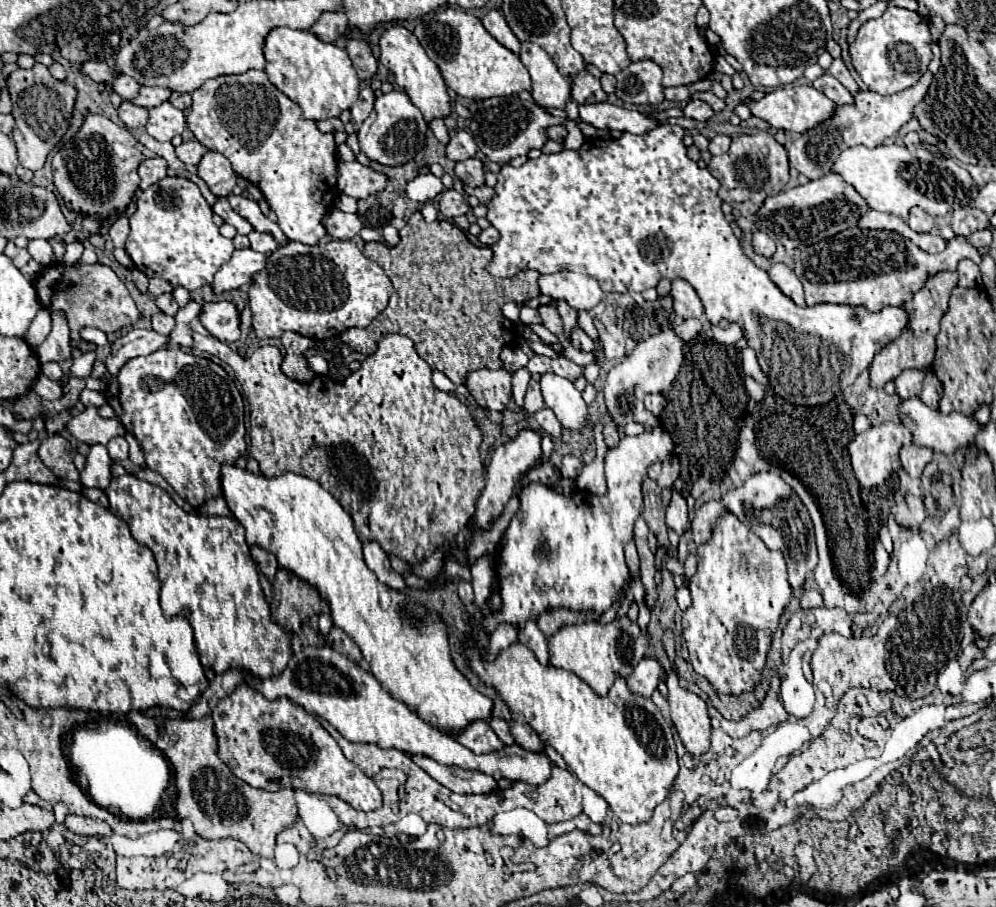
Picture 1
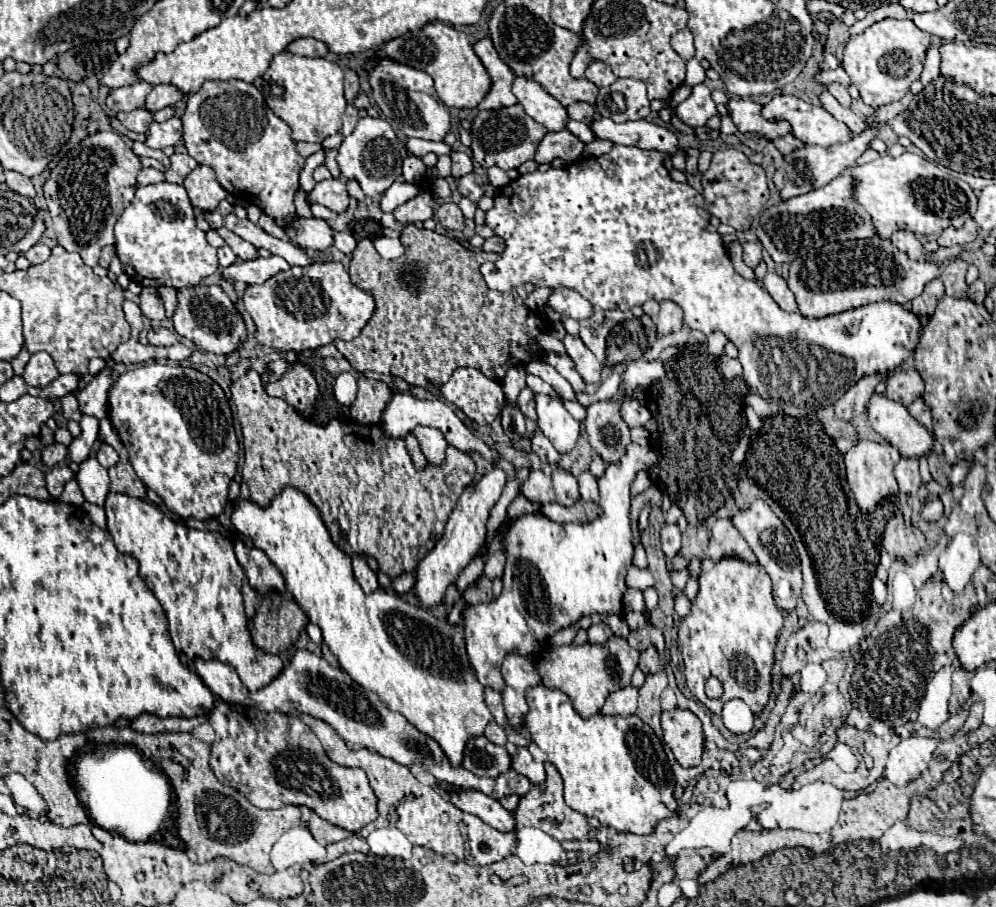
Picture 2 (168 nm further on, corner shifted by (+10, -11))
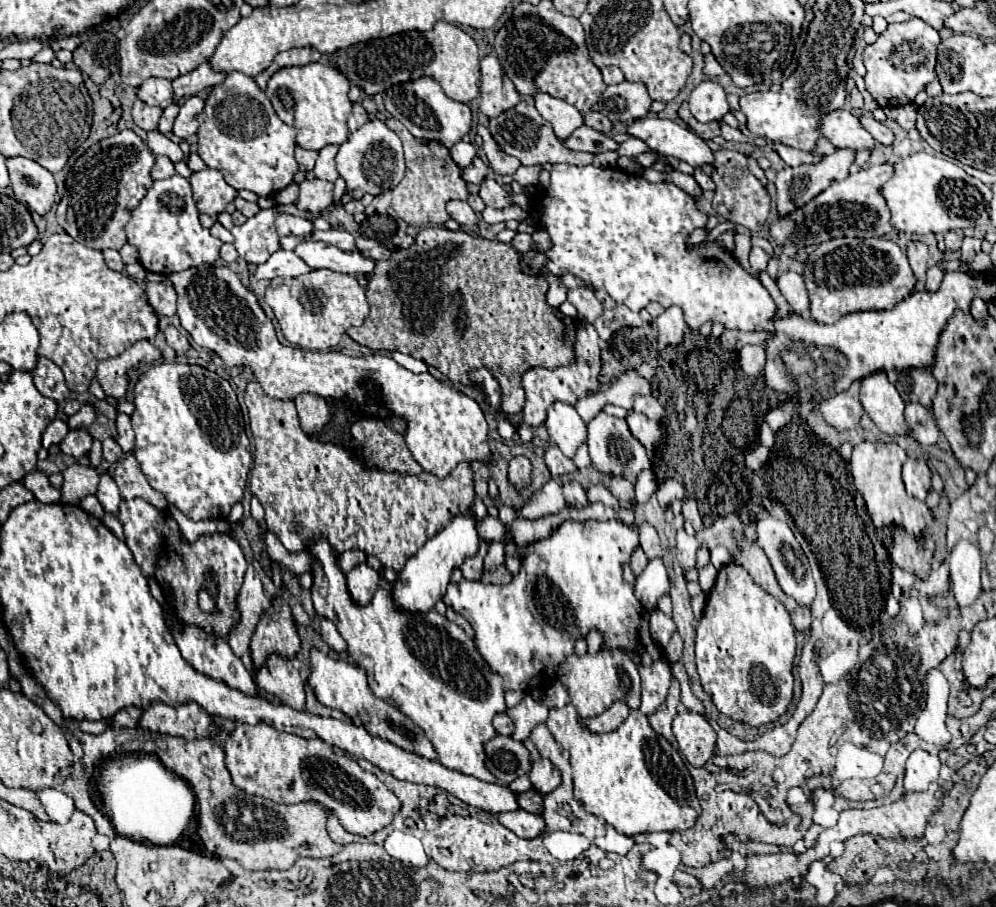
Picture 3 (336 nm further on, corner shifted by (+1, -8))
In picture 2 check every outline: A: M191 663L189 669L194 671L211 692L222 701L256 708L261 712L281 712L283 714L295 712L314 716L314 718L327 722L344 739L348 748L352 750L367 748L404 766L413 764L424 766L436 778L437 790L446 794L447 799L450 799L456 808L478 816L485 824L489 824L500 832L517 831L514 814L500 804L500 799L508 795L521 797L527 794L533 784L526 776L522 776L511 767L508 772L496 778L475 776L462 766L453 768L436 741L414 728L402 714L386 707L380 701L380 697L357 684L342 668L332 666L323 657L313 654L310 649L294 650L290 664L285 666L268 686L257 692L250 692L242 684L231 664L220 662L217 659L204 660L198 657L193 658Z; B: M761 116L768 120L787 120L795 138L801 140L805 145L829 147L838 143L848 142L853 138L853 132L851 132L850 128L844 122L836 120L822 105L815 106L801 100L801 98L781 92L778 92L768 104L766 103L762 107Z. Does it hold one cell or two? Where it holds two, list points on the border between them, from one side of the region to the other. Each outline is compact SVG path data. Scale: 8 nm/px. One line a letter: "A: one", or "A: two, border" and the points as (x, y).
A: two, border (437, 783), (446, 782), (452, 786), (476, 789), (499, 801)
B: one

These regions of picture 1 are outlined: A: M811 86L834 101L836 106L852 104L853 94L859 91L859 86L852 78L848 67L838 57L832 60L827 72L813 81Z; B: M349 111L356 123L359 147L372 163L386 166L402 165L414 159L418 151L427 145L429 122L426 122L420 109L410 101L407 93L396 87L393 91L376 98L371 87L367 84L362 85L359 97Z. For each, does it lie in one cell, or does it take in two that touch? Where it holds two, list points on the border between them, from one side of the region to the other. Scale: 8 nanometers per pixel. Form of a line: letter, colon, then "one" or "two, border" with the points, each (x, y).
A: two, border (826, 72), (833, 75), (852, 94)
B: two, border (377, 98), (373, 102), (373, 108), (358, 127)

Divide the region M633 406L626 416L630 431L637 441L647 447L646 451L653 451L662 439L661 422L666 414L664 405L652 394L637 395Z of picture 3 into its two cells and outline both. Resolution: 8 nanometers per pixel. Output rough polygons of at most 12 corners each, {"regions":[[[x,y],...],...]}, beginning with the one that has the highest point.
{"regions":[[[637,395],[632,410],[659,423],[666,414],[663,403]],[[628,410],[633,437],[646,451],[662,439],[662,426],[643,413]]]}

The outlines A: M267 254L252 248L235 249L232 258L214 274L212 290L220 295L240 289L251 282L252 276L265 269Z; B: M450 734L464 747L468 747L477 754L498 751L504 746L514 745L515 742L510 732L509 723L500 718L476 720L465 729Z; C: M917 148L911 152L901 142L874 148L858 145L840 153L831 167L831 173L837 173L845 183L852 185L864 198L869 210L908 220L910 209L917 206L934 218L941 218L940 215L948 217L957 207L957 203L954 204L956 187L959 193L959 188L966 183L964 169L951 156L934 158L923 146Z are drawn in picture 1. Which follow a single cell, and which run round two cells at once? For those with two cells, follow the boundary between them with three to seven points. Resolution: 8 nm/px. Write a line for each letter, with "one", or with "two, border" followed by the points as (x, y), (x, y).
A: one
B: two, border (489, 720), (489, 726), (497, 738), (505, 745)
C: one

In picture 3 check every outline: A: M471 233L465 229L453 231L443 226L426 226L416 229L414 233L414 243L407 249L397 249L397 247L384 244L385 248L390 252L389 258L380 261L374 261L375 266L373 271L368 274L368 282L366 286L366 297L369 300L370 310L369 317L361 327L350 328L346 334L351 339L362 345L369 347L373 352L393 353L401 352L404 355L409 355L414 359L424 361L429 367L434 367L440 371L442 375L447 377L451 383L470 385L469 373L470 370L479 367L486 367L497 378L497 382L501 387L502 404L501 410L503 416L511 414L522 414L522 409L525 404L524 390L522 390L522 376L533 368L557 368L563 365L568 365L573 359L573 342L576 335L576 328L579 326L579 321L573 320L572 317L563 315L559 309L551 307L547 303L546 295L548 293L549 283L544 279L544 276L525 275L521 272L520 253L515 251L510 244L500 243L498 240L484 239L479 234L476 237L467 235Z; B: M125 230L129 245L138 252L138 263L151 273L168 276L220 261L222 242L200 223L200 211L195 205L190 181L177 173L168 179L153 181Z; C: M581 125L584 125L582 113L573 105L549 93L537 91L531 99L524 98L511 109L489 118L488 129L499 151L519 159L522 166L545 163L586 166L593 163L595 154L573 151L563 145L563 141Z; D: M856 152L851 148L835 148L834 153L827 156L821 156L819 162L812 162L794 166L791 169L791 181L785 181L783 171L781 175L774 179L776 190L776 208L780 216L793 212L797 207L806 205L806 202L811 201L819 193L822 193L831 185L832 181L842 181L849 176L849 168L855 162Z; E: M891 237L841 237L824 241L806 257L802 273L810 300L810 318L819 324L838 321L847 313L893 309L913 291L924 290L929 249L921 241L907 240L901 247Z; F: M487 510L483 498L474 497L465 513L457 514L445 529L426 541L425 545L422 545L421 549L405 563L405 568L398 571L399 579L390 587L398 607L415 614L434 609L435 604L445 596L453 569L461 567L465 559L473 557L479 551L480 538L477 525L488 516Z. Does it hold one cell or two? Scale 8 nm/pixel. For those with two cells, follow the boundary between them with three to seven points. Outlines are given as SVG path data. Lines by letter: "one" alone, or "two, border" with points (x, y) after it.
A: one
B: one
C: two, border (532, 99), (536, 110), (552, 127), (554, 134), (562, 141)
D: one
E: two, border (904, 246), (907, 260), (916, 276), (915, 289)
F: one

